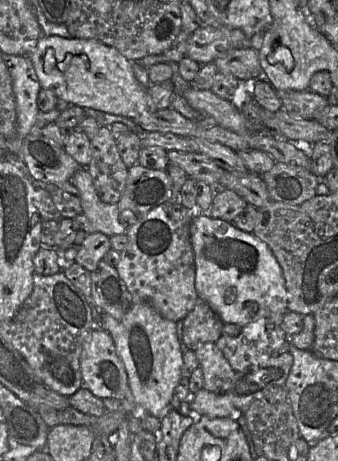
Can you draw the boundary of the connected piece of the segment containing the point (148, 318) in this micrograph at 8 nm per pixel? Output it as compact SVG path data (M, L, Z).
M135 302L121 319L101 313L98 327L107 331L114 340L134 405L161 419L170 410L174 390L182 378L183 353L176 322L162 317L146 302Z

